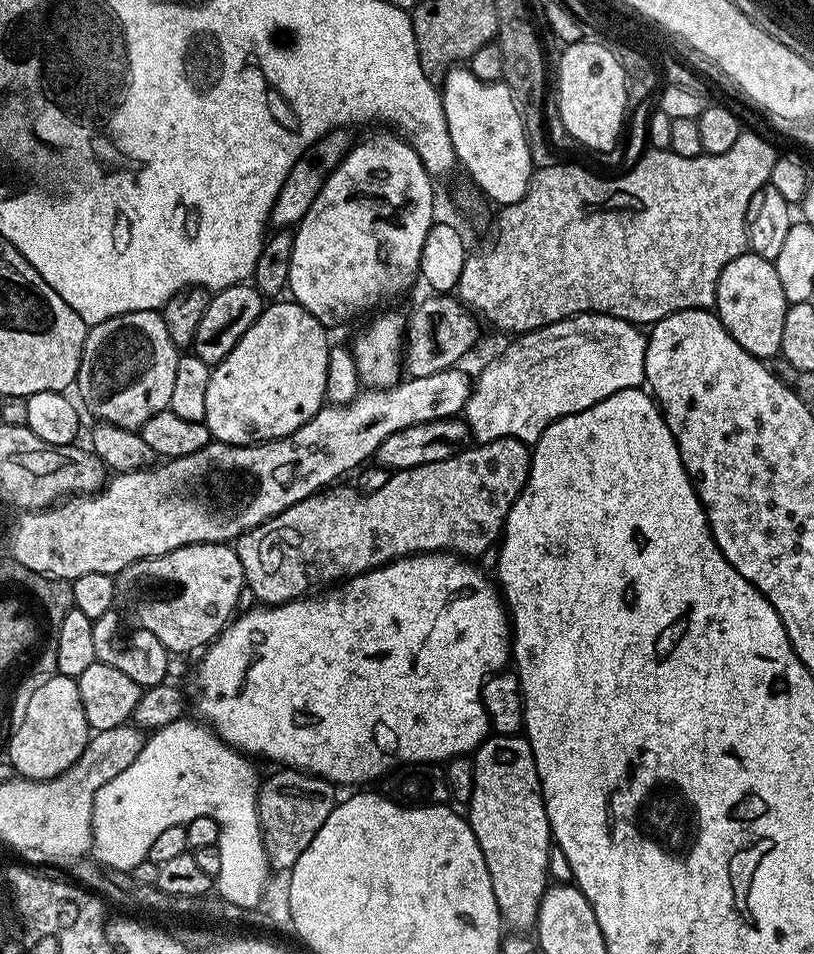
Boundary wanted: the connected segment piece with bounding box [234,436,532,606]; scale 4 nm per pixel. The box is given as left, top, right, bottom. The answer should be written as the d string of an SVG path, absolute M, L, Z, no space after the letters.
M507 436L469 446L442 462L393 471L386 486L373 492L361 494L352 486L332 486L323 494L307 496L302 502L291 504L272 517L265 528L252 528L236 537L234 547L242 562L247 591L252 591L256 599L253 601L261 605L285 604L309 595L315 589L312 587L323 580L343 582L381 564L399 560L401 556L451 552L465 558L476 558L472 556L482 555L492 543L493 547L501 539L504 520L510 514L510 506L514 506L520 491L526 486L531 465L529 445Z

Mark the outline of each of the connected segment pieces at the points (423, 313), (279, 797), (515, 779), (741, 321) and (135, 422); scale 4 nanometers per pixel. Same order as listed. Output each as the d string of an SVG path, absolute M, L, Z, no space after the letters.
M428 294L428 297L413 310L406 320L406 339L402 353L402 368L409 377L426 378L426 374L438 374L447 368L457 367L460 359L471 350L480 336L481 325L477 317L452 294Z
M295 768L276 770L267 781L261 783L258 794L258 822L266 846L268 863L273 869L291 870L294 862L314 842L314 834L322 830L322 822L330 818L338 803L337 789L329 780L312 776Z
M492 734L476 749L472 768L473 796L466 805L466 819L486 858L501 921L512 930L535 929L540 903L550 887L548 859L554 841L532 748L523 735Z
M751 250L724 267L716 283L714 311L738 346L742 346L752 356L769 358L779 353L782 322L786 318L788 306L789 302L782 294L782 282L778 282L775 263Z
M158 310L131 311L91 325L83 343L82 361L75 382L83 402L81 405L94 416L93 419L132 431L139 430L154 414L169 409L179 355L180 350L170 338L164 317Z

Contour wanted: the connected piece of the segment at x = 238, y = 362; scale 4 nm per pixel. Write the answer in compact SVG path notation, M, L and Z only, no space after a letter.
M284 302L269 303L262 315L254 322L254 326L250 326L250 330L246 330L246 334L242 334L238 346L234 346L234 350L230 350L230 354L226 354L226 358L222 358L222 362L211 369L209 386L206 391L204 423L212 431L213 441L221 444L255 444L266 440L277 440L283 436L294 434L294 430L298 430L298 426L310 422L310 418L314 418L314 414L318 414L321 408L325 407L326 366L328 365L328 349L330 347L330 339L328 340L327 334L324 333L327 332L325 325L320 324L318 318L310 315L300 304L295 302L280 303Z

